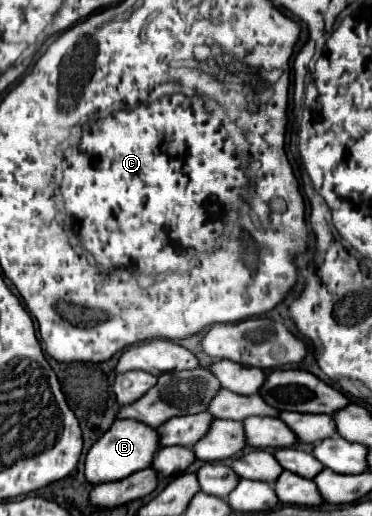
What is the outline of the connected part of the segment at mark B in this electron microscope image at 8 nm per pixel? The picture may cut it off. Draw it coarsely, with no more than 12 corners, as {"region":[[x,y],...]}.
{"region":[[116,420],[90,448],[92,484],[150,468],[160,450],[152,426]]}

